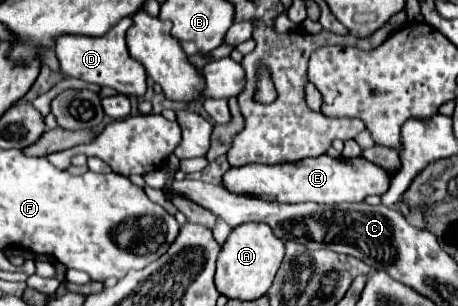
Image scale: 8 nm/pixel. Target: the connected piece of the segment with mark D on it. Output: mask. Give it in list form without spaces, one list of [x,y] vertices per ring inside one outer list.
[[[131,18],[119,20],[105,36],[93,38],[93,36],[59,36],[55,40],[55,54],[59,60],[59,70],[67,78],[79,78],[85,82],[95,82],[99,86],[109,86],[125,96],[143,96],[147,90],[147,74],[143,64],[133,60],[129,56],[127,44],[125,44],[125,32],[131,26]]]

